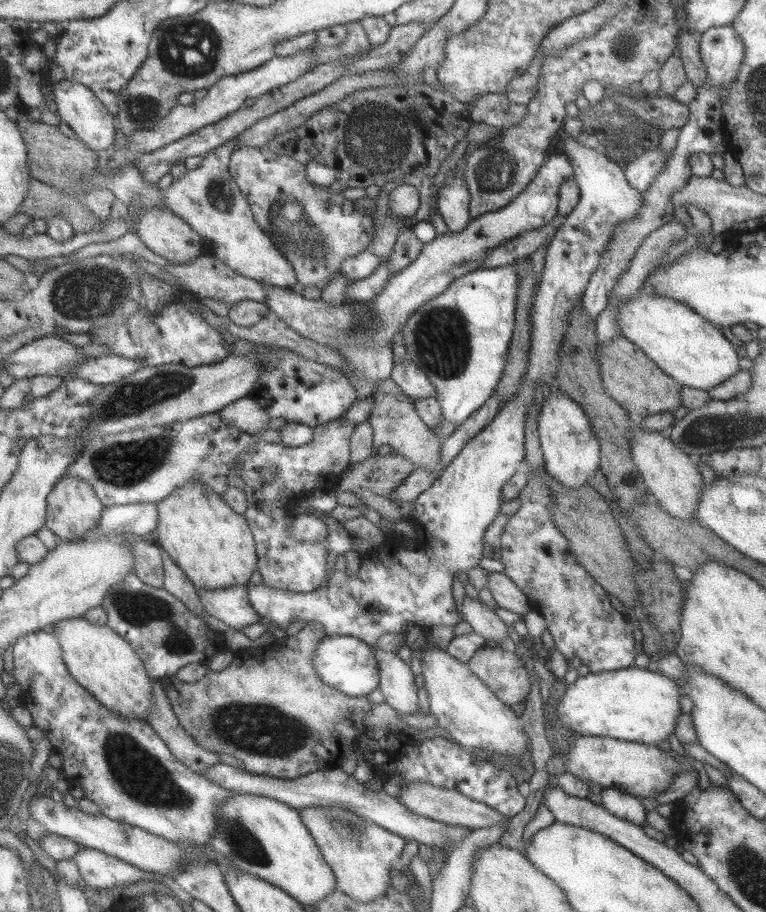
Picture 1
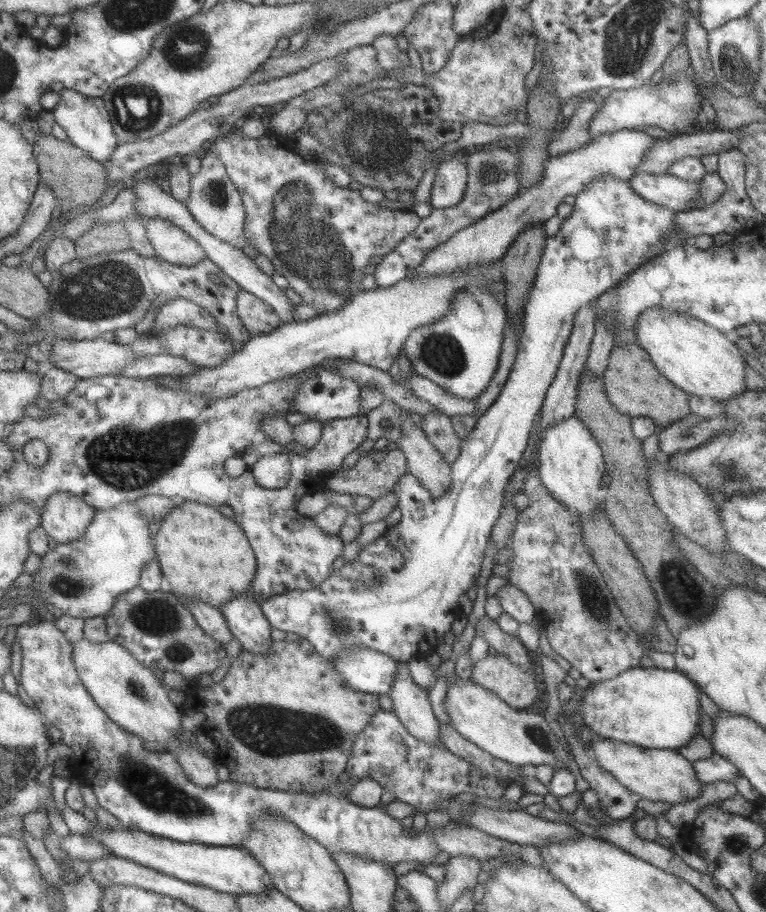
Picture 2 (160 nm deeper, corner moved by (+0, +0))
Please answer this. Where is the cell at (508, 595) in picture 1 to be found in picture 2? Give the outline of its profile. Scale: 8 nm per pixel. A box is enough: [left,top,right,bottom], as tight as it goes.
[495,583,536,624]

